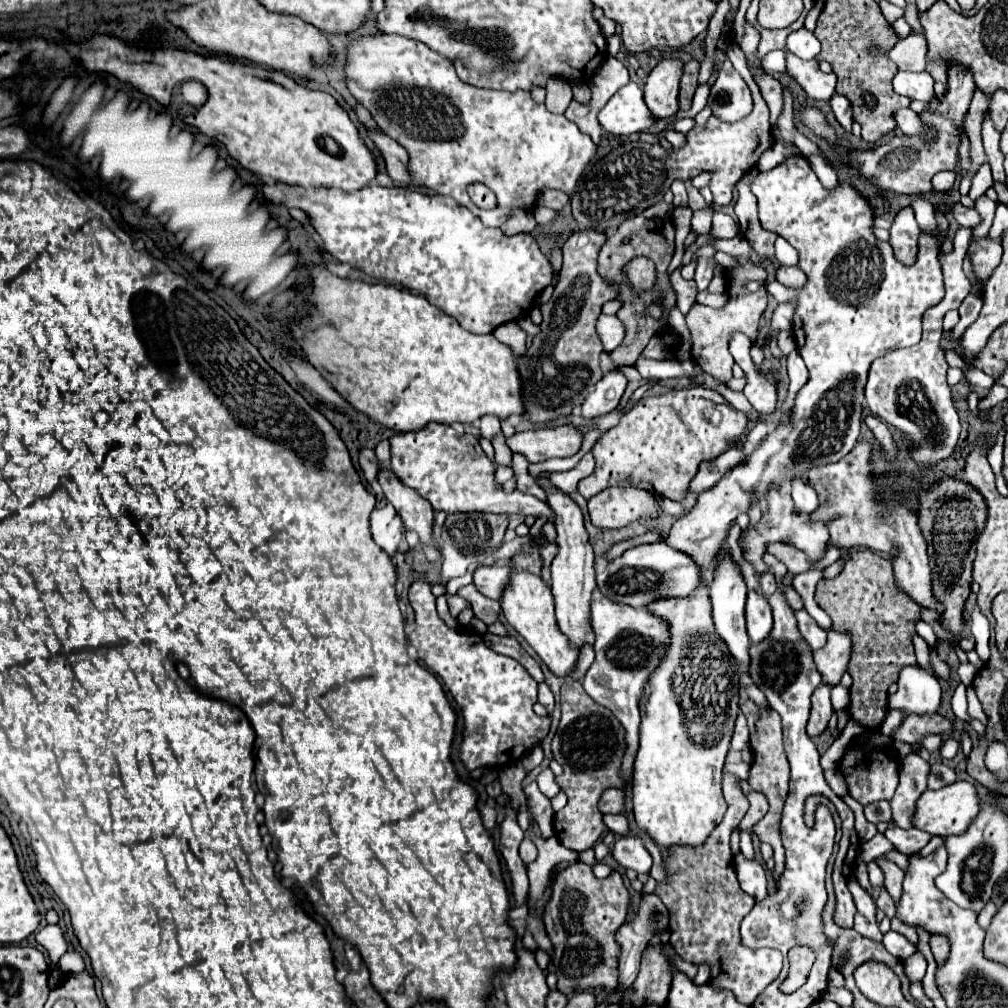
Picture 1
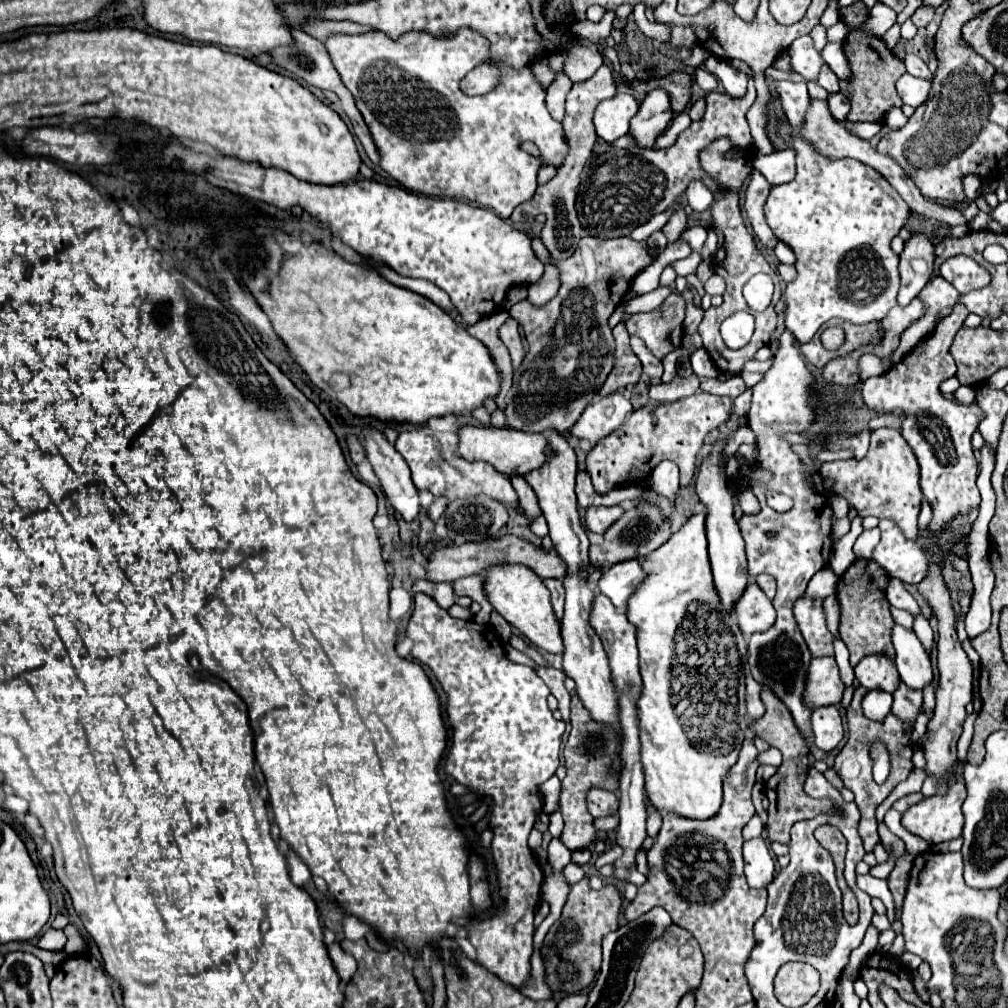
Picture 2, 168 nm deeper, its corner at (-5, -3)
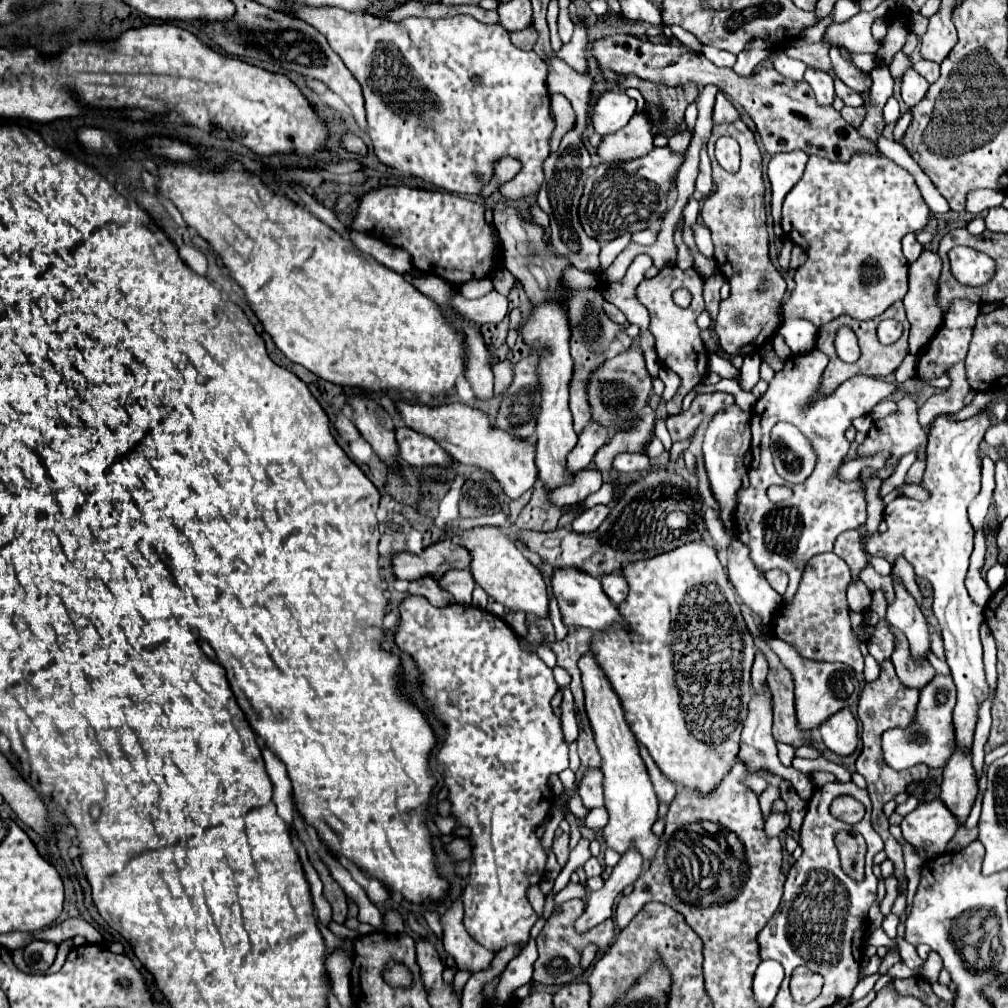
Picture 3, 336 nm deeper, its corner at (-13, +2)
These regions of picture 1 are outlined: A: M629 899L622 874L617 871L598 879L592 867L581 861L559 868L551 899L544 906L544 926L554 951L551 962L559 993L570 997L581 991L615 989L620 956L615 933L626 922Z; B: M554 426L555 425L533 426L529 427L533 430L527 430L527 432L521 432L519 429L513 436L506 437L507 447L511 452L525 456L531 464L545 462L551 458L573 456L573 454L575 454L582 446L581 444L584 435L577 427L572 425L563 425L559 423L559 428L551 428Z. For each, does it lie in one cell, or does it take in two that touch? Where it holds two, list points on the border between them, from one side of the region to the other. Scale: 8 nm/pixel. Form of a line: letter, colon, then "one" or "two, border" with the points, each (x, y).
A: one
B: one

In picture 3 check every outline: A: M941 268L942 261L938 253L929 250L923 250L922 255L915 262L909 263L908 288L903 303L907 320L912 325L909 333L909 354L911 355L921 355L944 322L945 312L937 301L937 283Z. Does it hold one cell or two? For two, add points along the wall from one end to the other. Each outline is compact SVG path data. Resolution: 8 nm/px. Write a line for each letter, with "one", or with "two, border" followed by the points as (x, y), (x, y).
A: one

